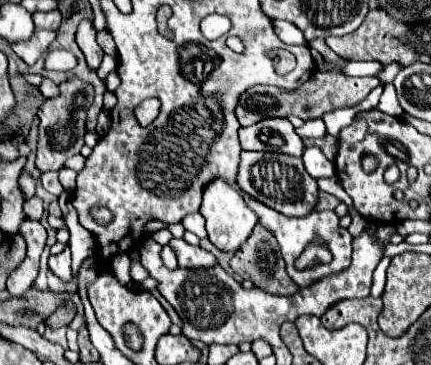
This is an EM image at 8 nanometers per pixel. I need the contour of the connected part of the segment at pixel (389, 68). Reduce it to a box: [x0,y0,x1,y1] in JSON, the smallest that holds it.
[376,64,400,84]

